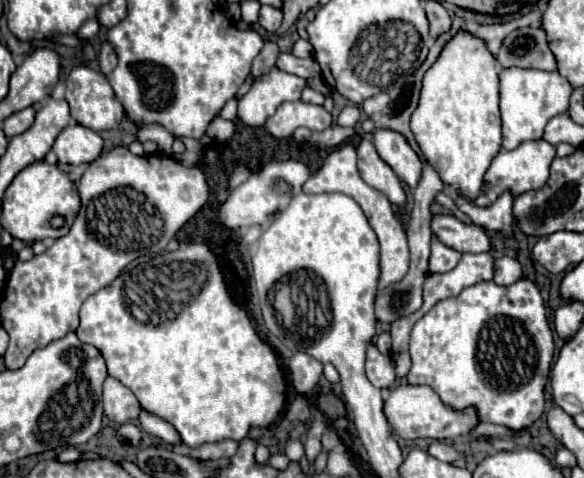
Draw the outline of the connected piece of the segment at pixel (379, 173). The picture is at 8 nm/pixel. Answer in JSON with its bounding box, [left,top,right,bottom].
[357,140,405,208]

